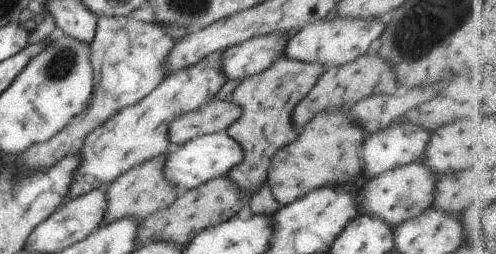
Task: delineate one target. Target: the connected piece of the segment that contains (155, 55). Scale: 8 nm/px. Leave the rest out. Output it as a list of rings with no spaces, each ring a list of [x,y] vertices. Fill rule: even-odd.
[[[100,16],[97,19],[95,36],[91,43],[90,63],[93,69],[94,89],[88,107],[73,117],[55,136],[43,144],[33,145],[20,157],[16,157],[16,165],[21,174],[29,174],[37,169],[52,167],[68,152],[75,149],[85,137],[102,125],[109,117],[125,107],[134,105],[151,91],[154,91],[169,75],[167,57],[177,44],[162,25],[156,22],[122,17]]]

